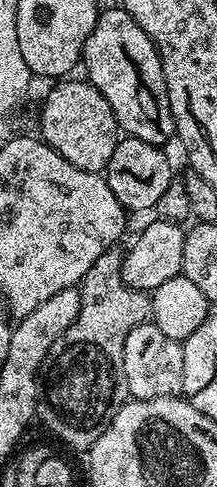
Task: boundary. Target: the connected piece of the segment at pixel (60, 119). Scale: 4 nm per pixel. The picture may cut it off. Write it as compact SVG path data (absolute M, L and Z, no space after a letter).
M65 78L45 96L45 105L41 108L40 139L50 144L53 149L71 166L79 166L79 170L104 173L107 162L111 162L111 154L115 154L115 146L119 139L117 119L107 106L107 98L99 94L94 84L88 79L73 80Z

